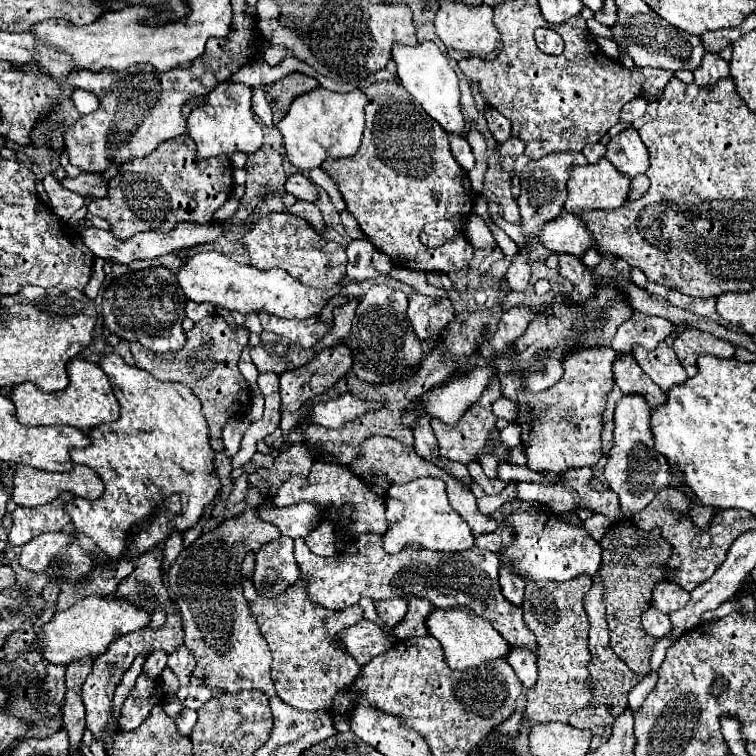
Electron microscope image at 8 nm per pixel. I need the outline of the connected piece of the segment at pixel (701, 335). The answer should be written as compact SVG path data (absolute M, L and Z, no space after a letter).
M685 329L681 331L673 341L673 351L679 359L679 363L685 367L687 375L697 375L697 357L703 353L717 355L721 359L729 359L735 353L735 347L725 341L717 339L711 333L699 331L699 329Z

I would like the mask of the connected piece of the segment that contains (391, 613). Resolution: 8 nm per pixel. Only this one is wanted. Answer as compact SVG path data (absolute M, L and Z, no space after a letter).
M399 597L391 601L379 601L375 605L375 611L381 617L381 621L385 621L389 627L395 627L407 613L407 601Z

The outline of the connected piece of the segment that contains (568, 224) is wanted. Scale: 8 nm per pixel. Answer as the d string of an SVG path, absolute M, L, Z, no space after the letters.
M571 213L553 219L553 223L545 223L541 243L555 253L569 253L575 257L583 257L587 249L595 247L591 231Z

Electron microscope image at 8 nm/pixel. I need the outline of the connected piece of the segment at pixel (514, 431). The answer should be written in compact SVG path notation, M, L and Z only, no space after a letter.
M509 423L505 429L499 429L499 441L507 447L507 449L513 449L517 445L521 445L521 431L517 427L517 423Z

